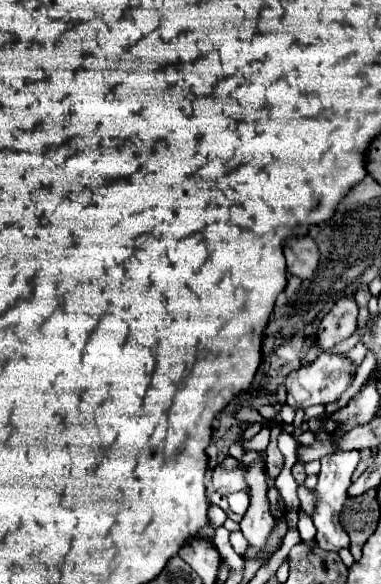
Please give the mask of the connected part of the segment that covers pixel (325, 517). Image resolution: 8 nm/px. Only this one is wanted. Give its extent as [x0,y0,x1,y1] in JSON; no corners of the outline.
[312,450,360,552]

